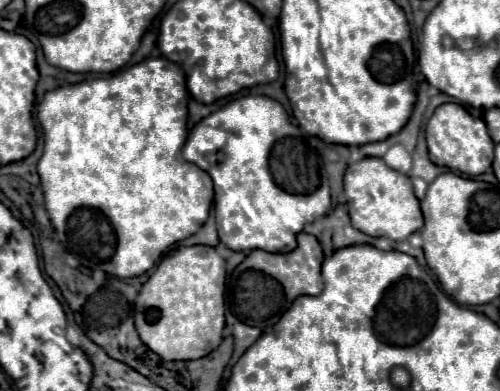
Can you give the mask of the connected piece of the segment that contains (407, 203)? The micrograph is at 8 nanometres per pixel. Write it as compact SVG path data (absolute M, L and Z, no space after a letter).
M364 158L346 168L344 192L348 196L348 212L352 226L368 236L386 236L390 240L406 240L424 226L420 202L414 196L412 182L384 164L382 158Z

